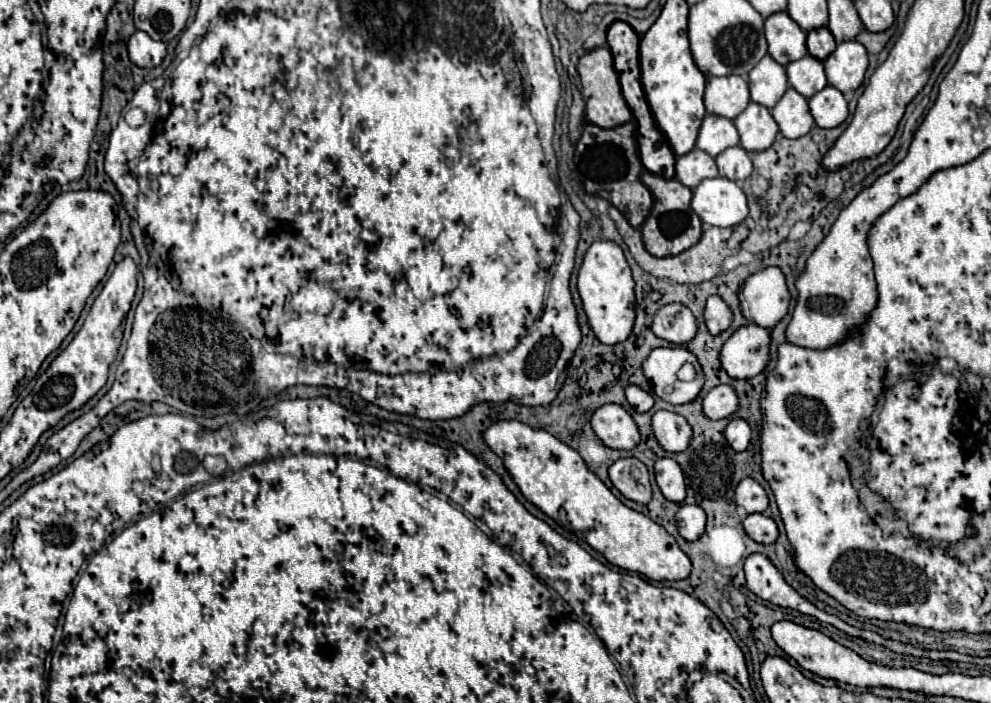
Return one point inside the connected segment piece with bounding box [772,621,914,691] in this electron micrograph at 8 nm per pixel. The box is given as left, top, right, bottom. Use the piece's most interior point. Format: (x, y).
(812, 650)

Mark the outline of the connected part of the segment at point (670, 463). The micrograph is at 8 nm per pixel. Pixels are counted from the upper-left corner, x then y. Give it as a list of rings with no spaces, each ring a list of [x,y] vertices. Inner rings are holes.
[[[662,457],[656,461],[654,471],[656,471],[656,483],[664,493],[664,497],[674,503],[682,503],[686,497],[686,485],[680,465],[670,457]]]

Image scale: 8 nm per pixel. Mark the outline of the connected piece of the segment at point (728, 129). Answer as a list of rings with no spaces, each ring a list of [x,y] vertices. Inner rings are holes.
[[[706,115],[704,123],[700,127],[700,133],[698,133],[696,147],[706,151],[708,155],[716,157],[724,149],[738,145],[738,141],[740,141],[738,131],[730,119],[718,117],[718,115]]]

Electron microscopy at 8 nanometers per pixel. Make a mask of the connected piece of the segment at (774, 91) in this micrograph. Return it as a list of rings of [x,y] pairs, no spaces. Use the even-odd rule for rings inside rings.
[[[766,55],[748,73],[748,85],[750,85],[752,101],[772,109],[788,89],[786,69],[782,65],[778,65],[770,55]]]

